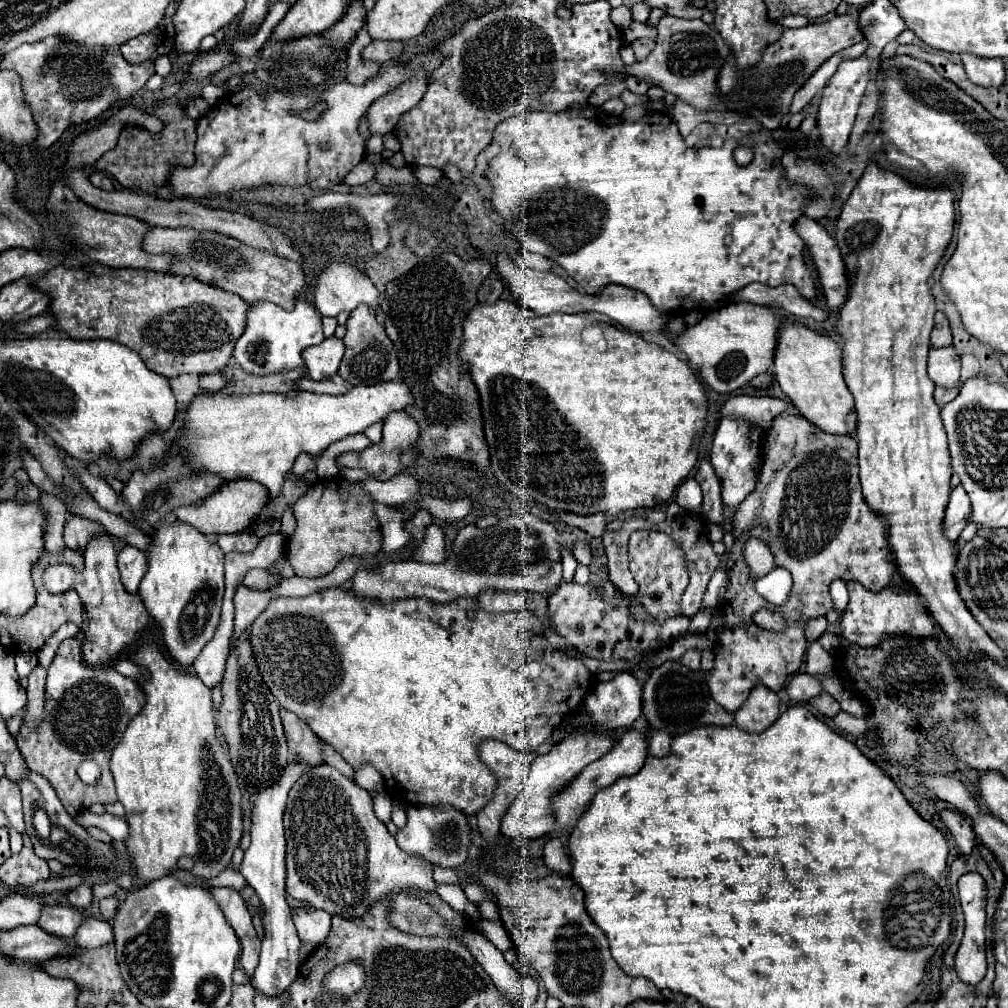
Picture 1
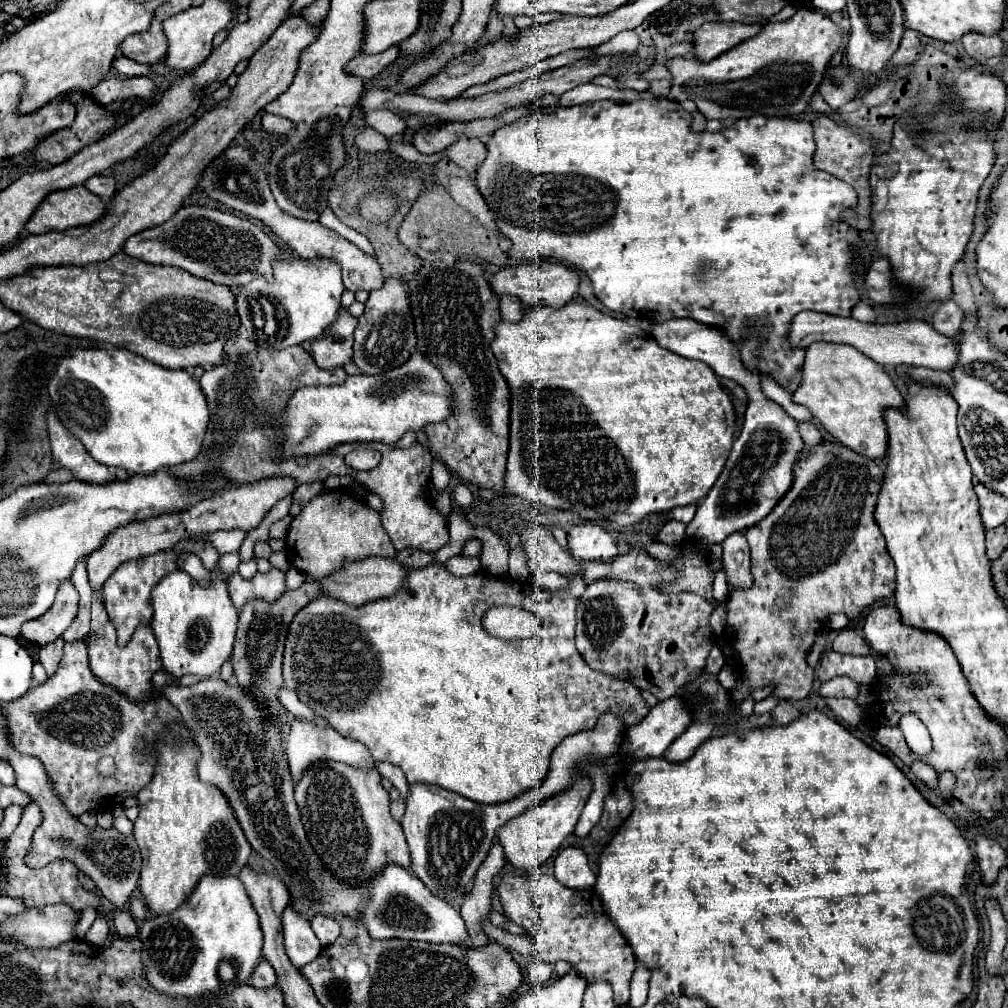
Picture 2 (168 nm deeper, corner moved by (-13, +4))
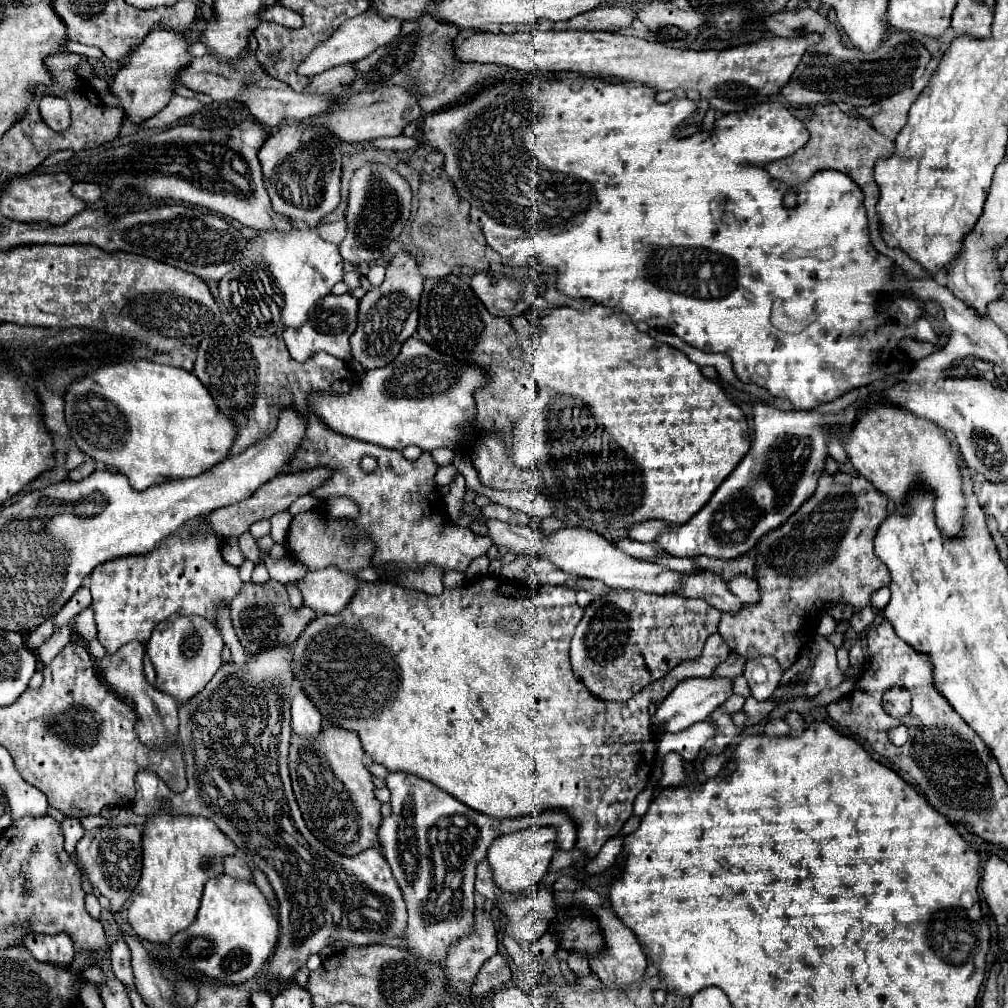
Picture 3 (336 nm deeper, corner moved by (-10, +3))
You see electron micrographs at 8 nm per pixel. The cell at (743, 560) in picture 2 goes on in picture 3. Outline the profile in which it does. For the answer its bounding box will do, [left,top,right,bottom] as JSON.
[727,575,759,605]

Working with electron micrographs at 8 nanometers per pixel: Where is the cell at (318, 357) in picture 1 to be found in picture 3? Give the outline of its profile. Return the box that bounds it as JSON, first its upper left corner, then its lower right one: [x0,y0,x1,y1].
[281,293,359,361]

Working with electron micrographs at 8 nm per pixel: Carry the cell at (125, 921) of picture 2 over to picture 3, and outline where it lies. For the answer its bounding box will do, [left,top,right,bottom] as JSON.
[111,939,133,987]

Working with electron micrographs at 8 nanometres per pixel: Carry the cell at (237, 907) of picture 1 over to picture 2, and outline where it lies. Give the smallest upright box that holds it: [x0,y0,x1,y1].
[252,962,276,988]

